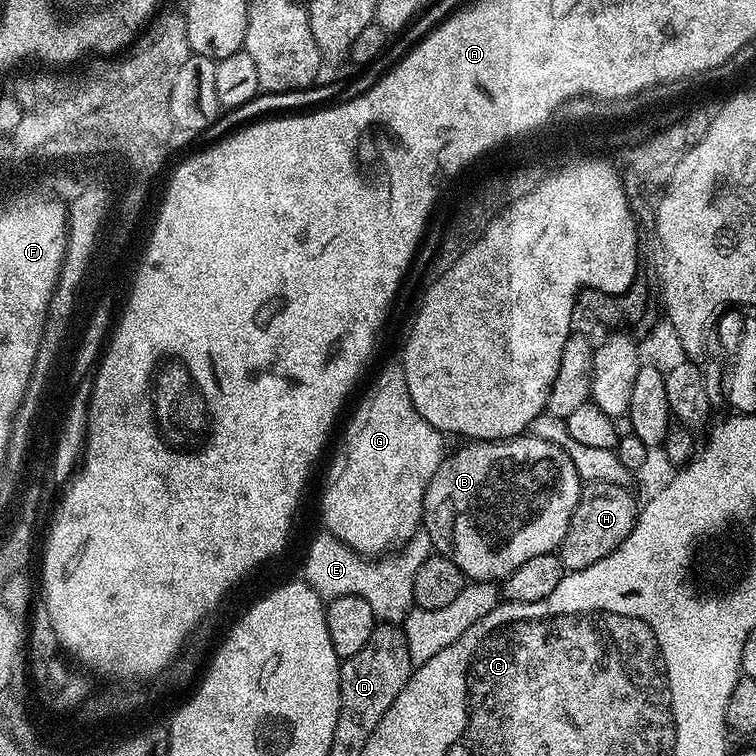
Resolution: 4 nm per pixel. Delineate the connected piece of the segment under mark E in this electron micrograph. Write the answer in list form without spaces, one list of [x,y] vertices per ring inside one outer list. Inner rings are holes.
[[[324,530],[308,548],[302,578],[325,602],[353,594],[355,597],[366,599],[377,621],[384,624],[398,624],[414,606],[414,576],[433,552],[432,539],[426,532],[420,530],[405,544],[401,551],[402,556],[394,554],[389,558],[375,560],[363,558],[352,548],[346,547],[336,536]]]

